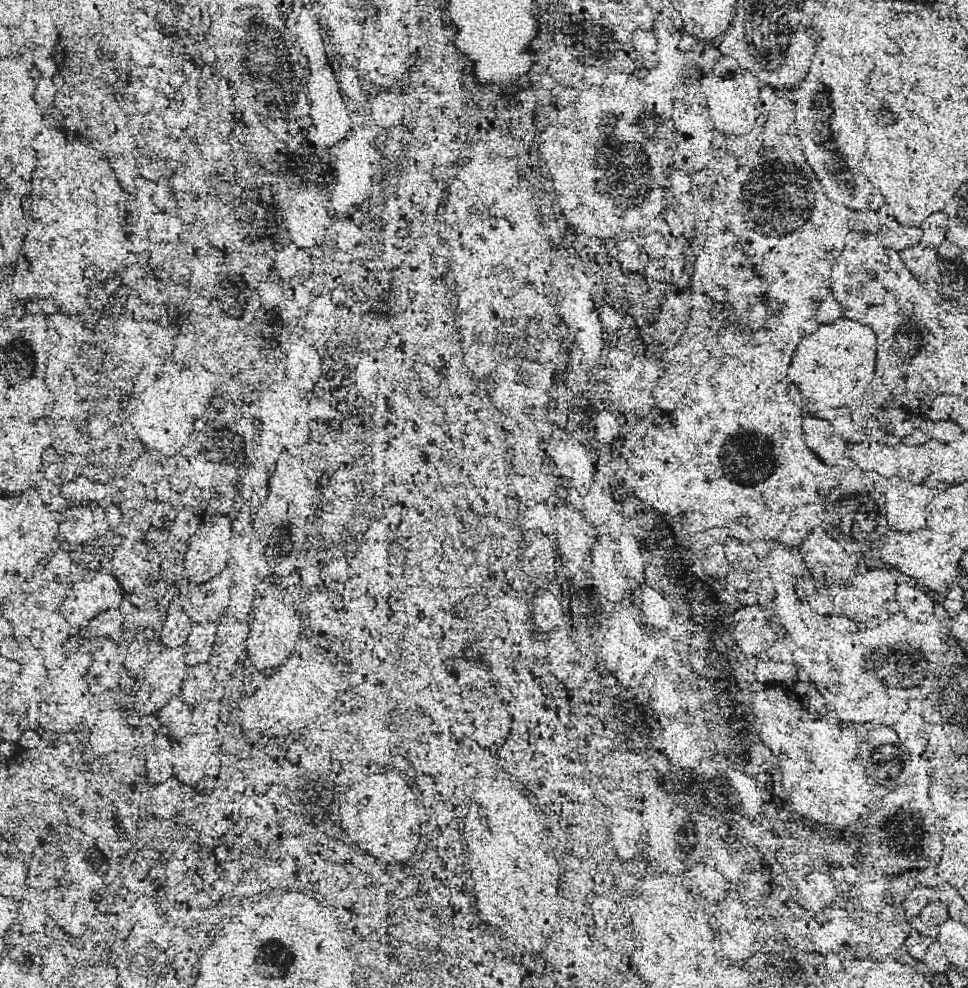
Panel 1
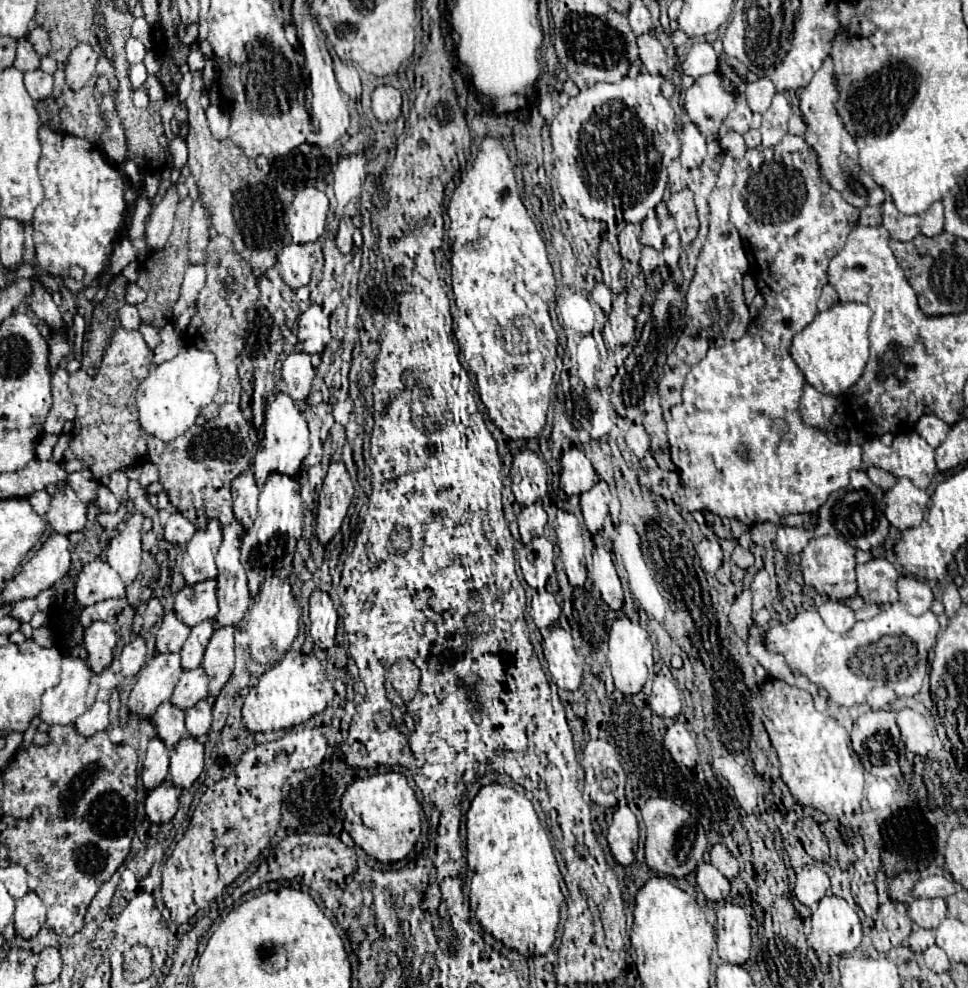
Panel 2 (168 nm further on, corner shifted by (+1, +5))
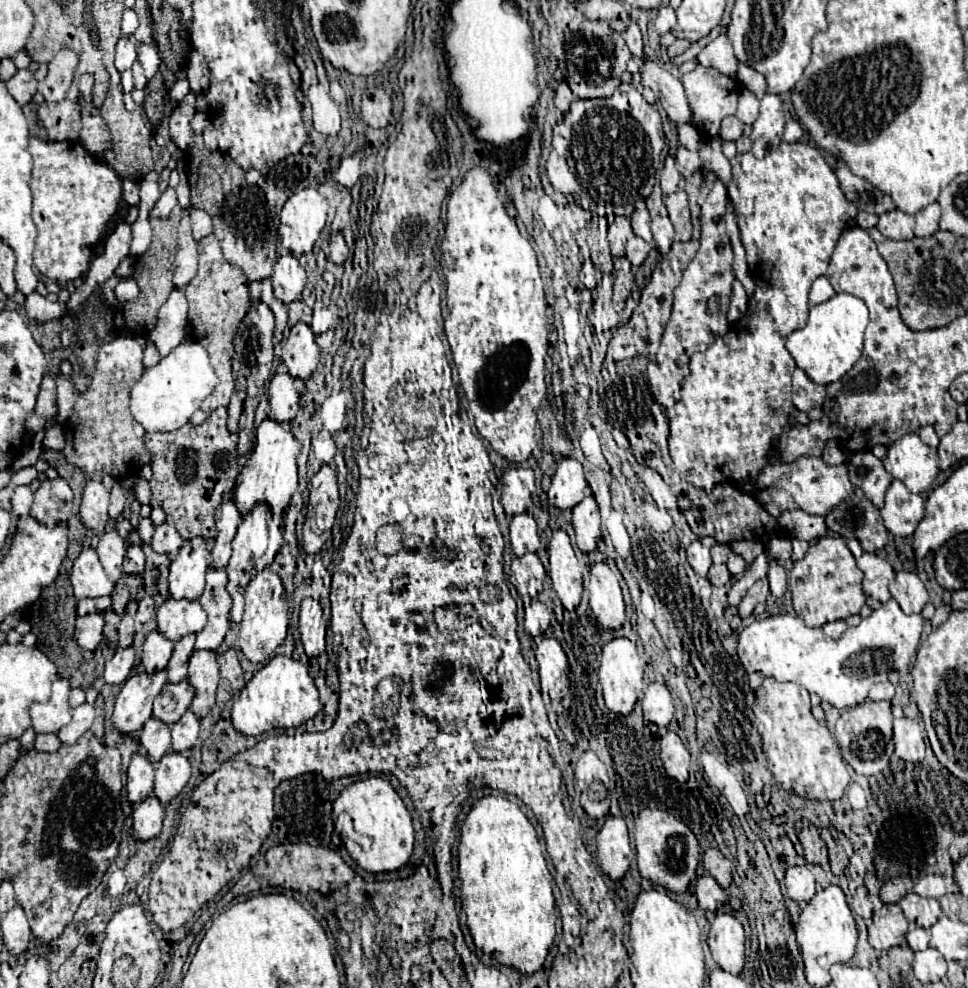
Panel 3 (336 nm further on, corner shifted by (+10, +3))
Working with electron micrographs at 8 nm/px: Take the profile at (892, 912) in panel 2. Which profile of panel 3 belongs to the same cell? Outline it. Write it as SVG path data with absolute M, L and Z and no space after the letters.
M874 896L874 916L868 926L870 944L878 950L888 950L892 946L904 944L908 932L908 920L904 918L898 904L884 904Z

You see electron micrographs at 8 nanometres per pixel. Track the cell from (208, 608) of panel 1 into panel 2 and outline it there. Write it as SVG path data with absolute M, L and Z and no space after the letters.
M209 578L205 582L187 584L175 596L175 614L187 626L195 626L217 614L217 580Z

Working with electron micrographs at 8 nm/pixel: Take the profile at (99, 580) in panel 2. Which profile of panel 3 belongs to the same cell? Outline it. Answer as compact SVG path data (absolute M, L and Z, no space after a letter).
M86 546L80 552L80 556L74 560L70 582L72 582L72 588L74 588L76 600L108 596L114 590L114 584L104 574L104 568L98 560L96 550L90 548L90 546Z

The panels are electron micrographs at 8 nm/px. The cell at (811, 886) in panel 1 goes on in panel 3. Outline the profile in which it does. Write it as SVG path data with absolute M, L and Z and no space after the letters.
M792 866L786 870L786 888L790 898L804 906L816 892L814 874L806 866Z

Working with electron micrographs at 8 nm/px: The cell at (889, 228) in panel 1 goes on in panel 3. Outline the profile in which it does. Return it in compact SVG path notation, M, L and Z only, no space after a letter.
M894 210L880 216L880 222L876 228L892 240L912 240L914 238L914 216Z

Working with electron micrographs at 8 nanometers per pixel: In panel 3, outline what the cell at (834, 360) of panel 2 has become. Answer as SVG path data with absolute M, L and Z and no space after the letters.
M840 292L834 294L828 302L816 304L810 308L810 318L804 328L794 330L786 338L786 348L796 360L796 366L802 368L816 384L830 384L840 380L862 356L862 338L868 326L868 308L864 300Z

